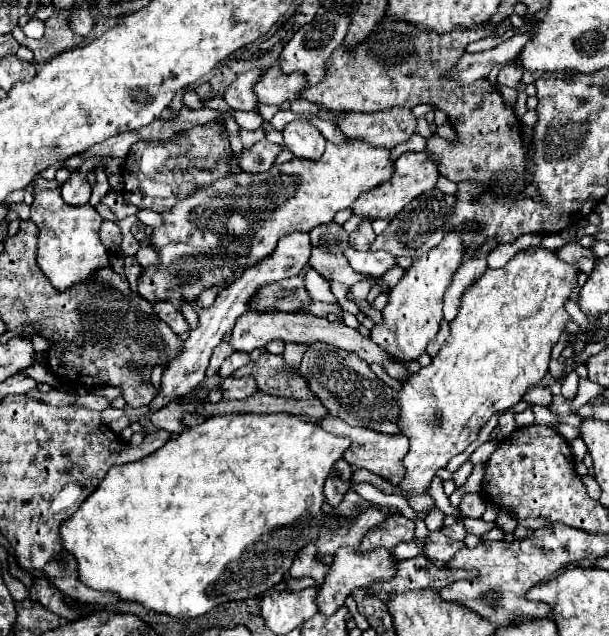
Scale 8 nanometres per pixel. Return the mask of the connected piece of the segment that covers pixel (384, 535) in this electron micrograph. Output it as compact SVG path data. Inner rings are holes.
M391 515L387 517L379 527L375 527L373 531L369 531L365 537L363 537L363 543L361 543L361 551L367 551L367 549L377 549L377 547L385 547L385 549L393 549L397 543L401 541L411 541L413 539L413 531L407 531L409 527L415 529L415 523L411 519L407 519L403 515ZM395 519L401 519L401 521L395 521ZM399 523L405 523L405 527L401 527Z

